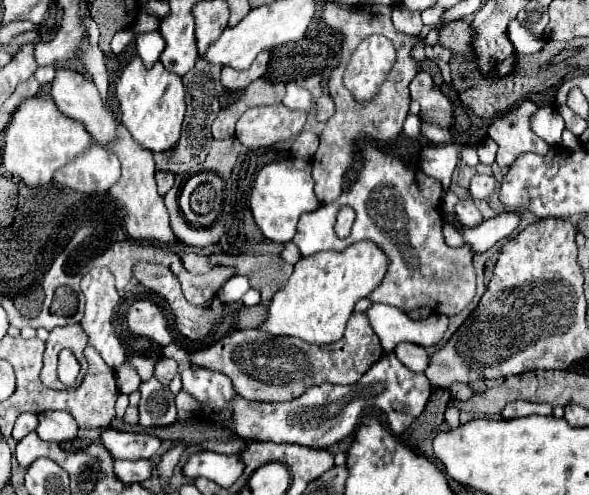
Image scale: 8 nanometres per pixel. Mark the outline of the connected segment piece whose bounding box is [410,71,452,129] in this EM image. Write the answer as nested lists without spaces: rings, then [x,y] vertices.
[[[420,71],[410,83],[410,99],[420,103],[420,119],[436,123],[442,129],[452,125],[452,105],[450,101],[434,87],[432,77]]]

